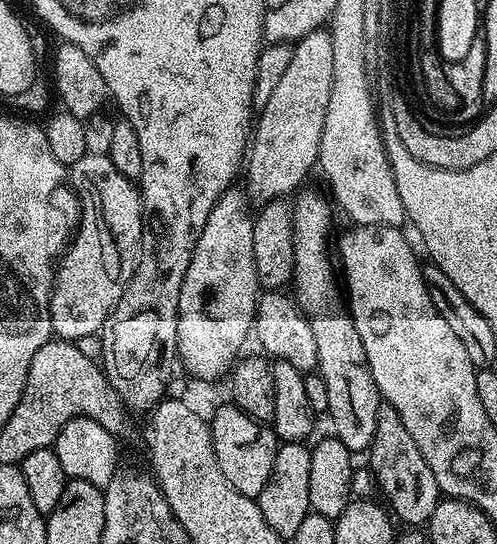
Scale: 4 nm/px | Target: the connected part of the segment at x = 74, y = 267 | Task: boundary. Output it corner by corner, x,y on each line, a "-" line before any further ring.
86,154
80,157
80,161
68,168
68,183
74,186
75,193
82,198
82,217
68,250
61,256
56,267
50,293
50,320
54,326
53,334
57,338
83,341
89,335
97,336
101,332
104,321
114,312
114,306
122,299
124,289
130,283
142,245
144,212
139,188
131,179
124,177
116,165
112,165
109,154

